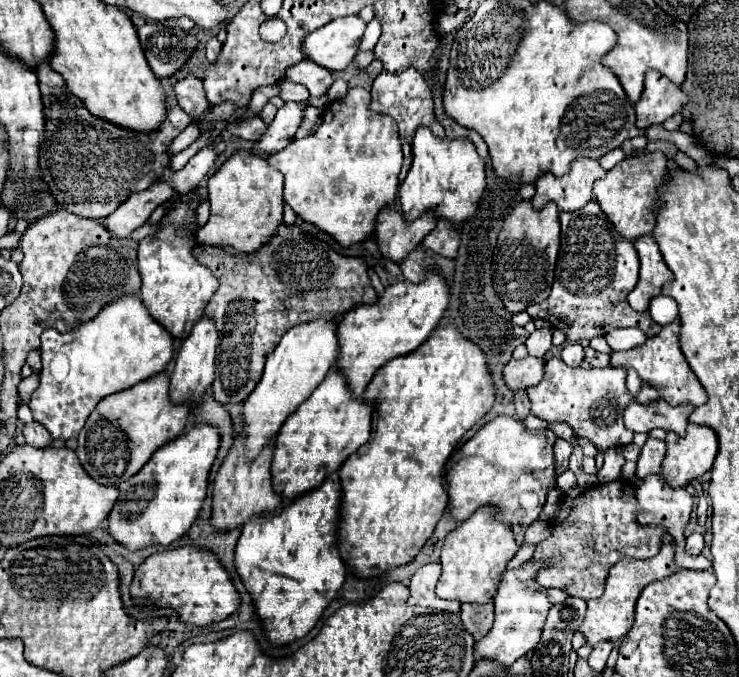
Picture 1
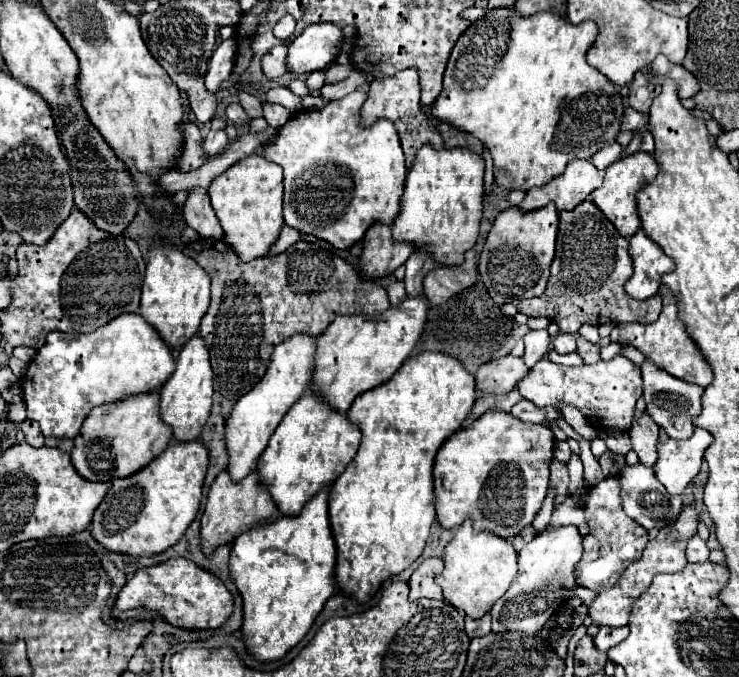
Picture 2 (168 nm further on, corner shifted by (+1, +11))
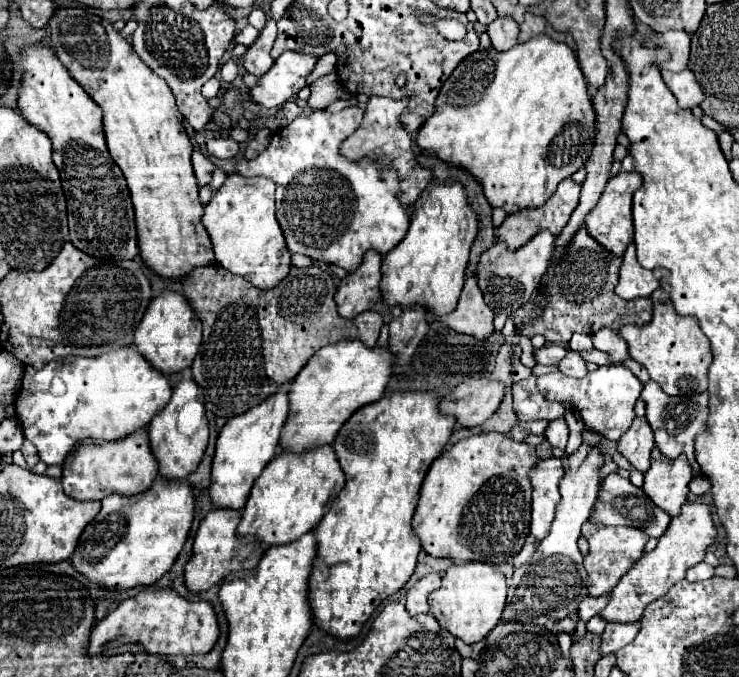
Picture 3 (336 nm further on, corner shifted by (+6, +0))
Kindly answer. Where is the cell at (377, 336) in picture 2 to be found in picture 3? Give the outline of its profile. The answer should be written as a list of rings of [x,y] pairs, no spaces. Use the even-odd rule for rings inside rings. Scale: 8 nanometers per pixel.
[[[339,341],[319,349],[301,373],[289,383],[289,415],[279,445],[291,453],[331,445],[341,425],[361,407],[375,403],[391,379],[393,355],[389,349],[365,347],[361,341]]]

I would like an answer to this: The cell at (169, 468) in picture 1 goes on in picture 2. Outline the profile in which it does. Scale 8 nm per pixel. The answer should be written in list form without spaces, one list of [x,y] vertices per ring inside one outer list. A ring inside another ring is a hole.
[[[200,440],[170,442],[168,448],[160,456],[156,456],[146,468],[134,472],[132,476],[112,480],[112,488],[108,490],[108,494],[94,512],[94,520],[90,526],[92,536],[108,550],[132,556],[152,556],[156,552],[166,550],[184,536],[186,528],[190,526],[200,508],[206,468],[208,468],[208,448],[204,442]]]

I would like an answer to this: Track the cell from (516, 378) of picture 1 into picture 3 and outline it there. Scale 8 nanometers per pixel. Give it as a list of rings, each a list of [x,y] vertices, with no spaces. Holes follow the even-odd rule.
[[[465,379],[457,385],[449,397],[443,397],[439,403],[439,411],[443,415],[453,415],[461,427],[479,427],[485,419],[489,419],[501,399],[505,395],[505,387],[499,381],[491,379]]]

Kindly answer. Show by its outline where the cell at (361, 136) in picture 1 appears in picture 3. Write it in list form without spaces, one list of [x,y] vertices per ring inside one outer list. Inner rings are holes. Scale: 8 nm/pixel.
[[[347,107],[339,113],[315,111],[293,119],[287,127],[273,133],[267,149],[255,159],[237,163],[237,173],[243,177],[267,177],[277,185],[277,221],[285,235],[291,253],[307,255],[315,261],[325,261],[343,267],[347,273],[357,271],[365,251],[373,249],[379,255],[387,255],[409,229],[409,215],[395,193],[399,191],[399,179],[389,165],[377,165],[371,159],[353,163],[339,155],[339,145],[359,127],[363,111],[359,107]]]

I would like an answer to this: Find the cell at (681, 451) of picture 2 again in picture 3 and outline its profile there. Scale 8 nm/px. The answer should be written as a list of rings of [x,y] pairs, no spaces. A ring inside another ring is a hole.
[[[685,455],[677,459],[651,459],[651,467],[645,473],[643,491],[659,509],[671,517],[677,517],[681,513],[681,505],[687,501],[687,485],[691,477],[691,465]]]

